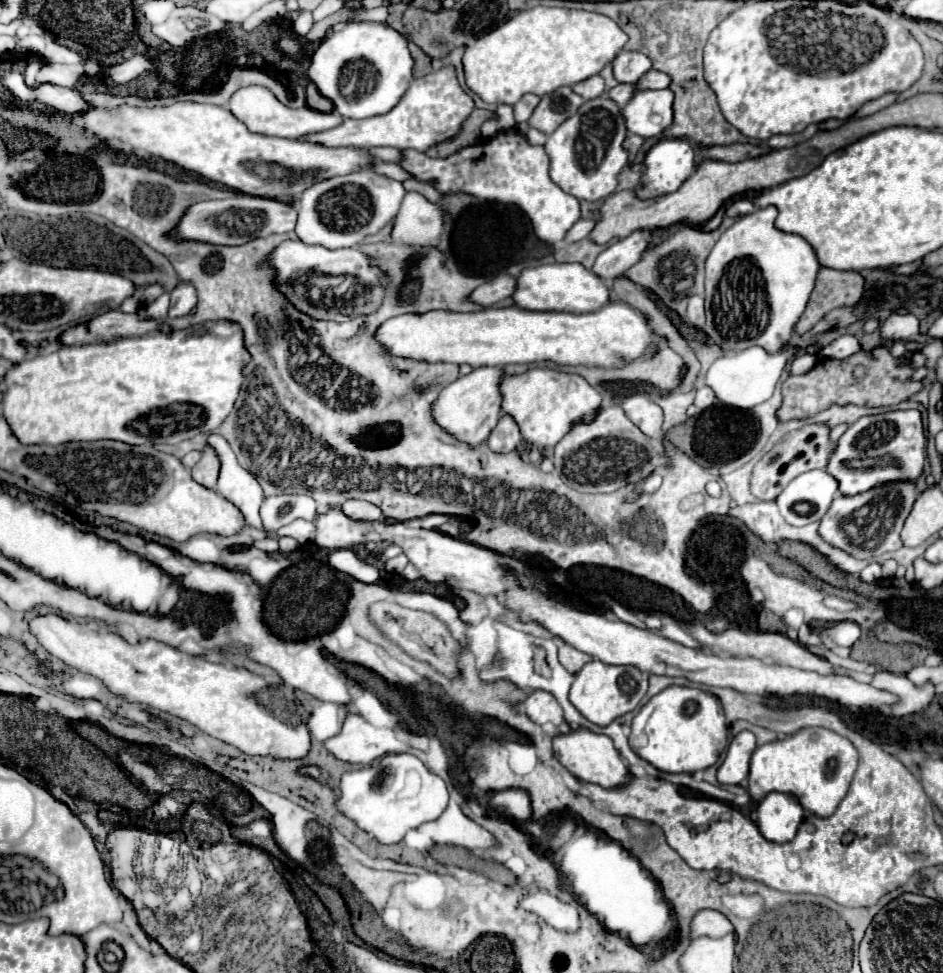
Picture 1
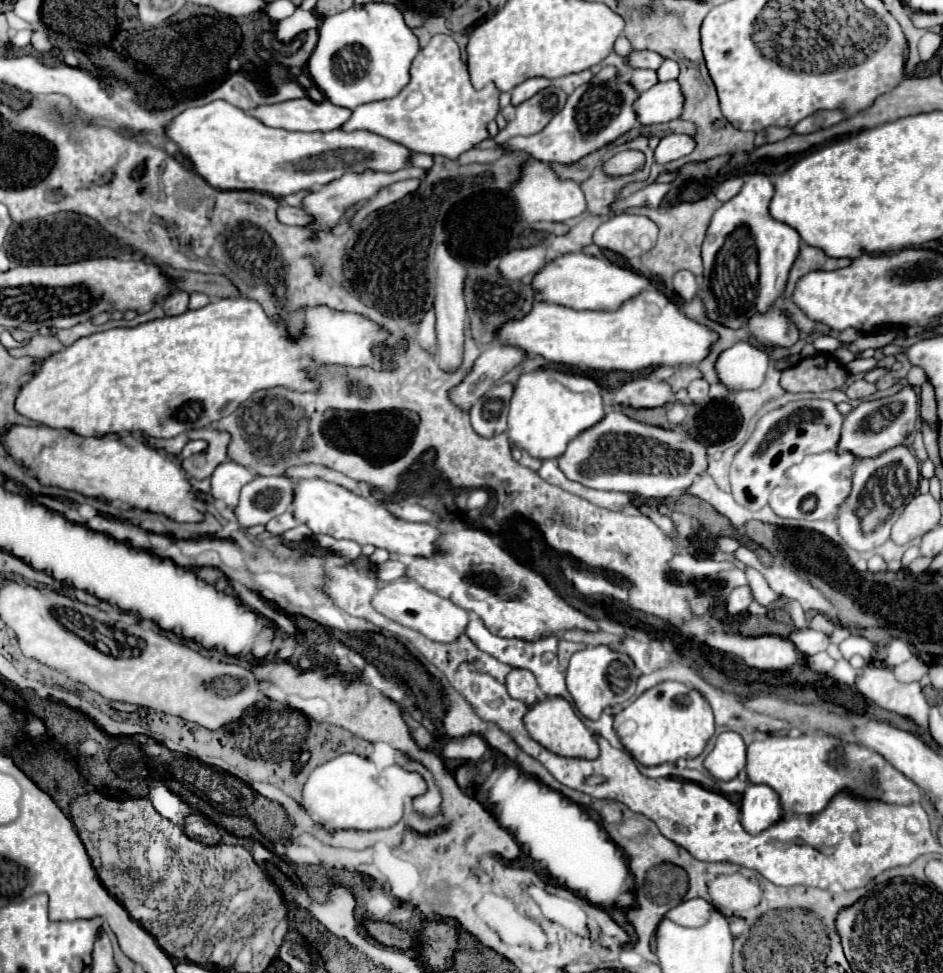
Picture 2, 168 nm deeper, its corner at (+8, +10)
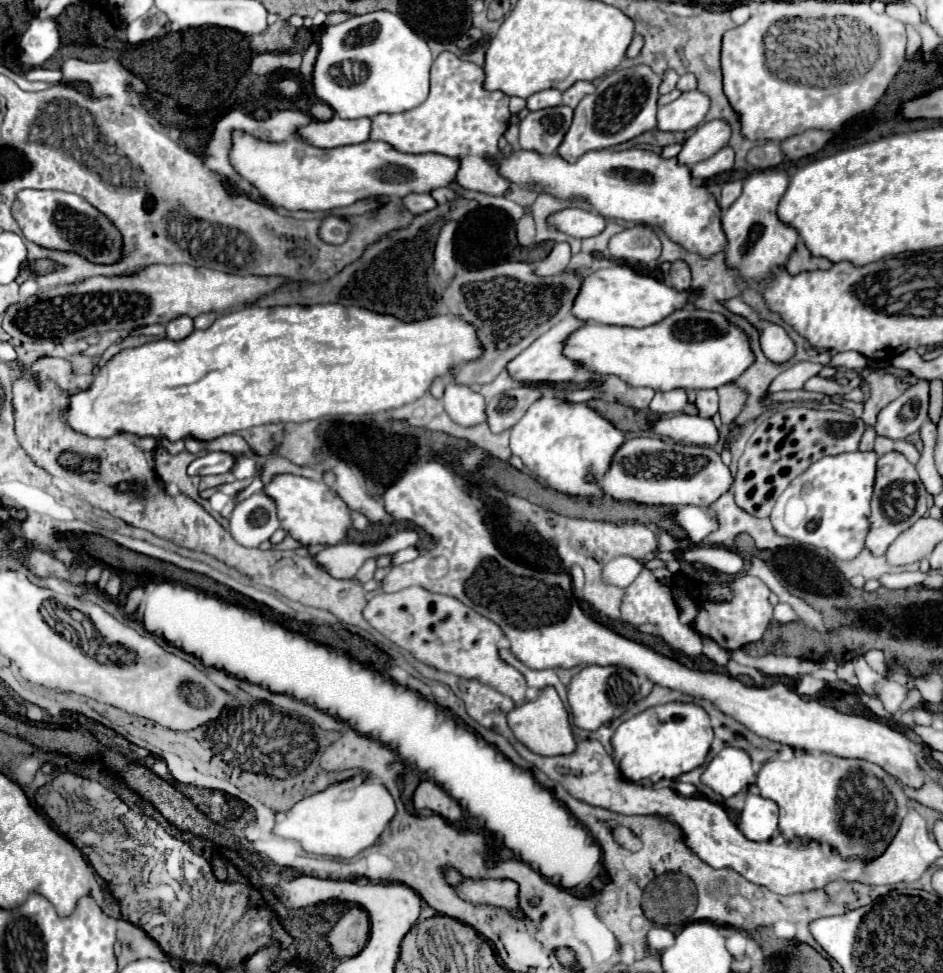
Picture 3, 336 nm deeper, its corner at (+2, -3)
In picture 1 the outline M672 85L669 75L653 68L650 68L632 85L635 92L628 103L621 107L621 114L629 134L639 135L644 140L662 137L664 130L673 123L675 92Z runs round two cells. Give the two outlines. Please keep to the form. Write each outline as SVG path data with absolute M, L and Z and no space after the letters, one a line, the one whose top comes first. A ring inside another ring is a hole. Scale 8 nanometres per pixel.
M650 68L649 71L644 73L632 86L635 90L660 90L672 87L672 85L669 75Z
M672 87L660 90L635 90L628 103L621 107L628 133L639 135L644 140L662 137L664 130L673 123L673 100L675 100L675 92Z

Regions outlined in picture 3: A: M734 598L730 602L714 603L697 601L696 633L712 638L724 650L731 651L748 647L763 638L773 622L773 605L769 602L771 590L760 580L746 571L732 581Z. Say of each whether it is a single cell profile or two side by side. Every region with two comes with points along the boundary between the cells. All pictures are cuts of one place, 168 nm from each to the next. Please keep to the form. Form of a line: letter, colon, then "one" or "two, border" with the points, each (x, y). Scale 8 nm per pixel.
A: one

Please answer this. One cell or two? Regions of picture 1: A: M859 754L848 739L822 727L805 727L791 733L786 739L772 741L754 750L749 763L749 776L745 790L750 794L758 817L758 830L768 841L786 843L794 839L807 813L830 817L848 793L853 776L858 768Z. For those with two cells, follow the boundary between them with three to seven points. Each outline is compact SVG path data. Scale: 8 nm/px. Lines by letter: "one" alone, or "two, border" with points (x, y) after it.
A: two, border (755, 803), (768, 792), (785, 792), (791, 794), (806, 813)

